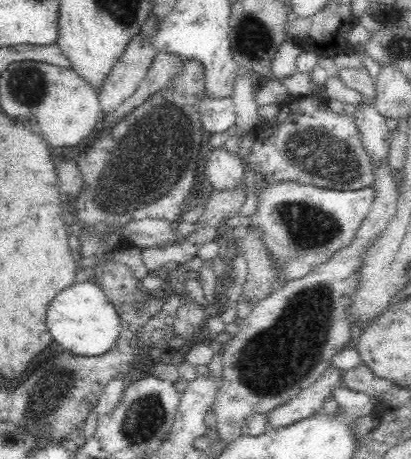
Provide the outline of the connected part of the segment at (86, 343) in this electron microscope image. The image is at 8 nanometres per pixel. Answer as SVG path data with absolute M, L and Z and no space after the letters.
M92 279L76 282L56 293L48 307L44 321L52 339L76 355L95 357L106 353L114 345L120 332L120 318L114 304Z

